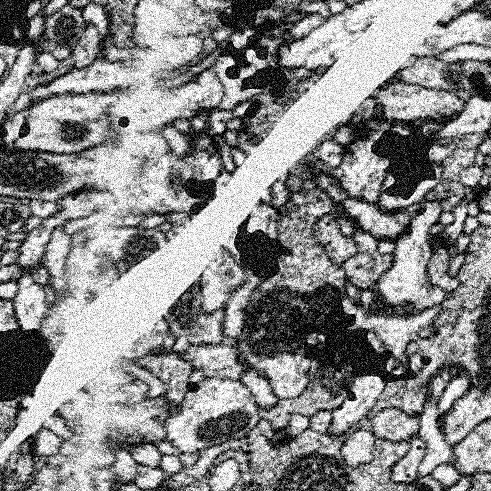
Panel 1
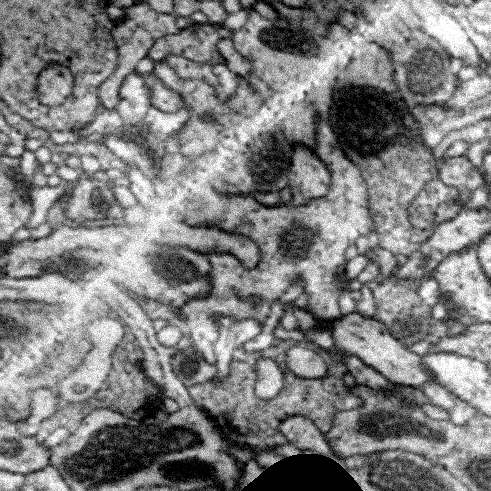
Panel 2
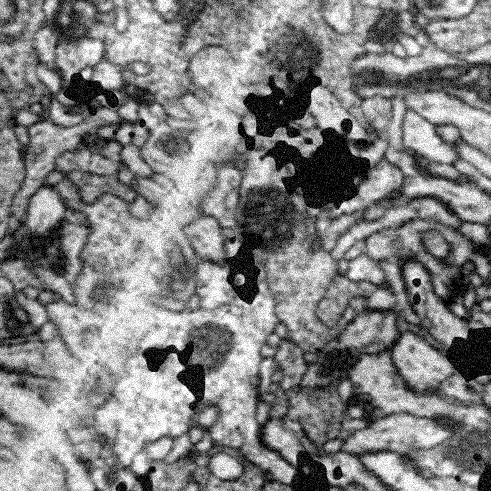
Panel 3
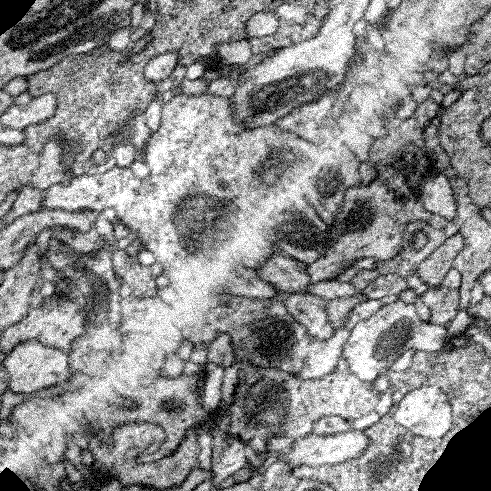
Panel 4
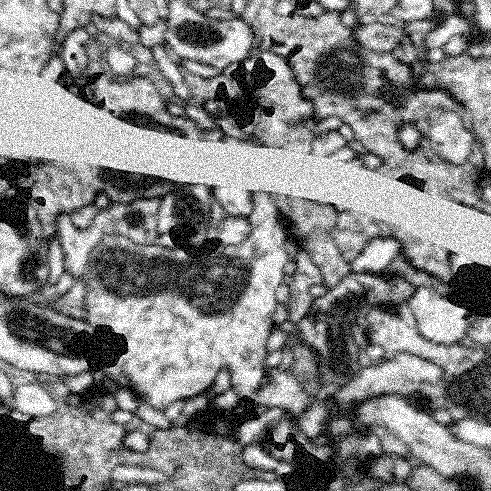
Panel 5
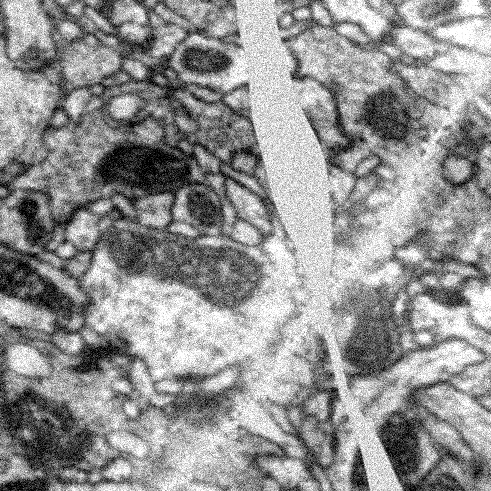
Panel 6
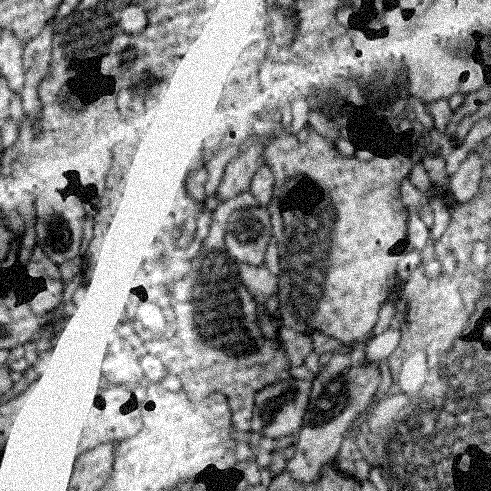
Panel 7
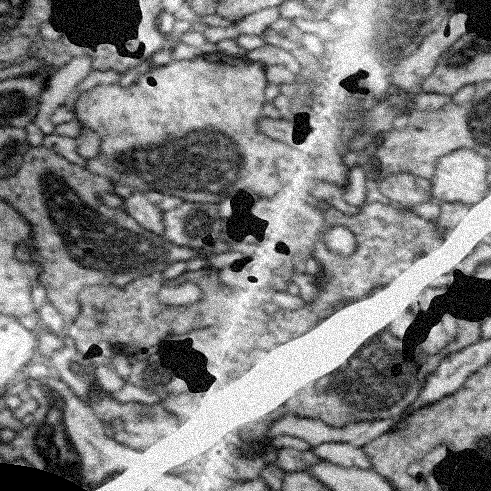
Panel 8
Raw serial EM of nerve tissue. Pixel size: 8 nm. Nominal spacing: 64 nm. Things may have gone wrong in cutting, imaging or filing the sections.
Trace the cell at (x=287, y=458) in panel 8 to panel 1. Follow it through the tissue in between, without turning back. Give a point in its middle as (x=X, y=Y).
(x=392, y=424)

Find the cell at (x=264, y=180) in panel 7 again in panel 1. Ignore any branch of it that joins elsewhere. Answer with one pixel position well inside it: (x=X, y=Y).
(x=219, y=272)

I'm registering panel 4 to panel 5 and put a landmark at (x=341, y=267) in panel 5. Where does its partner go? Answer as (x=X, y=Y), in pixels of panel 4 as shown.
(x=130, y=321)

